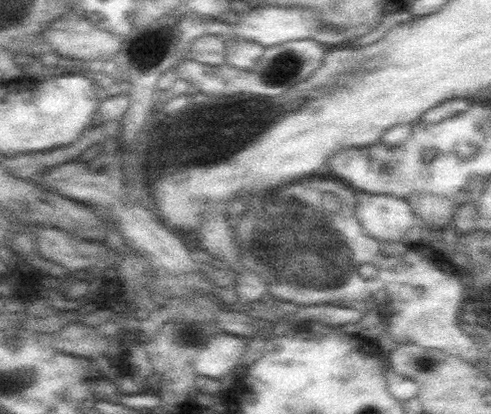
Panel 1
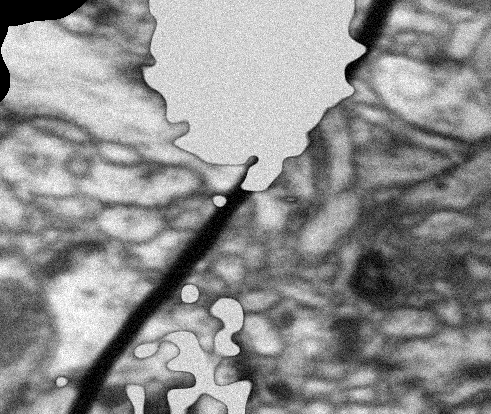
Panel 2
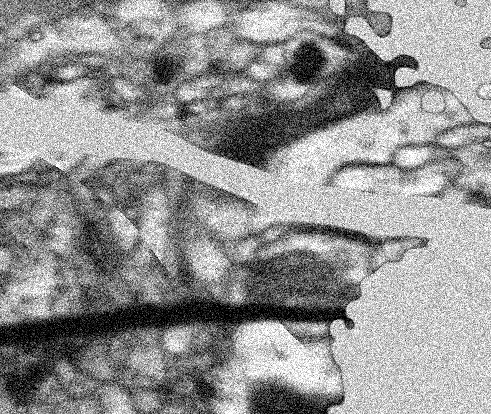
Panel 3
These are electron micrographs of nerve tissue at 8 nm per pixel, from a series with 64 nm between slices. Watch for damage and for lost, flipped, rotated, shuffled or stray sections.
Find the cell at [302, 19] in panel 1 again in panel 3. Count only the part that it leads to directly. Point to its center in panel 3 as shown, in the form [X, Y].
[269, 22]

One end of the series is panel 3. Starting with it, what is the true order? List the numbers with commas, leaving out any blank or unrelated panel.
3, 2, 1

